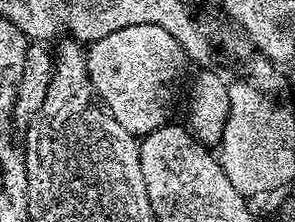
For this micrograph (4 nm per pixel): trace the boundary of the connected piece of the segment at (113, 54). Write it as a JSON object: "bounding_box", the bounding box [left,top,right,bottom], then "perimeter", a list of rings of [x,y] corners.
{"bounding_box":[87,26,190,138],"perimeter":[[[126,26],[106,34],[106,38],[87,45],[89,78],[101,104],[107,108],[124,129],[137,138],[149,136],[154,130],[169,123],[180,83],[184,80],[184,67],[190,57],[184,48],[162,26]]]}

